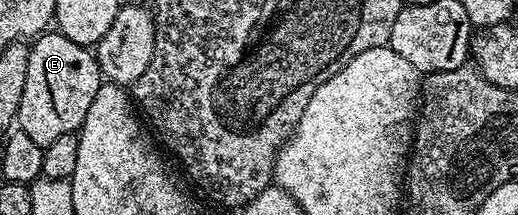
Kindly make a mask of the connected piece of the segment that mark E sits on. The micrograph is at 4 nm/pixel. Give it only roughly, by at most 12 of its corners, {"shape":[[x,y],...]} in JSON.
{"shape":[[59,32],[29,45],[18,129],[76,134],[102,85],[89,47]]}

